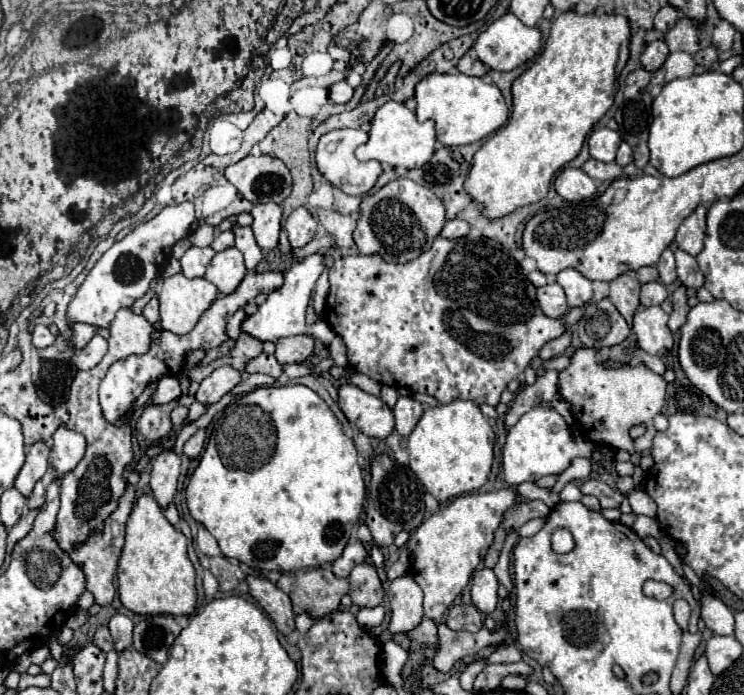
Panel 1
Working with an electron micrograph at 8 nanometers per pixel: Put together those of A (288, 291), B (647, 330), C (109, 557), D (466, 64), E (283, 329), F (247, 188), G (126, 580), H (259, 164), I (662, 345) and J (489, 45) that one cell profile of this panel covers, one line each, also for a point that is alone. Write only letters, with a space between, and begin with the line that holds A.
A E
B I
C
D
F H
G
J

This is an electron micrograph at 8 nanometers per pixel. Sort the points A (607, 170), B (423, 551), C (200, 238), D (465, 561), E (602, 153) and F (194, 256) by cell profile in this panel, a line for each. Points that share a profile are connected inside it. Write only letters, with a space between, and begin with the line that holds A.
A
B D
C
E
F

